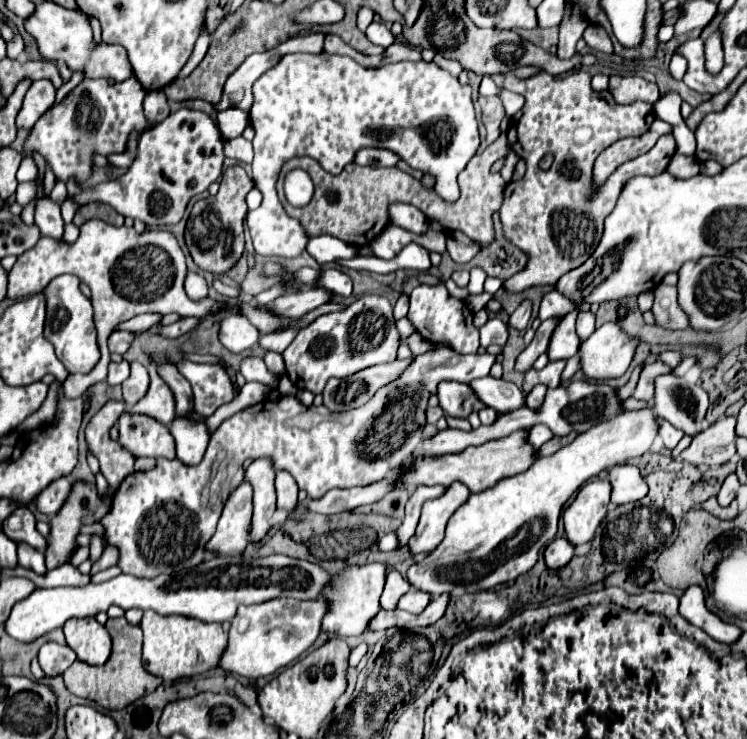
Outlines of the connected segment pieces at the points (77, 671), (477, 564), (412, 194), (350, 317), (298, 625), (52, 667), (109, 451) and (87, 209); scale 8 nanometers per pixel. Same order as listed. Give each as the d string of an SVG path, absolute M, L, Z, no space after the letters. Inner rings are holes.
M108 618L106 630L112 636L112 656L104 666L88 666L80 660L76 660L66 672L64 682L68 690L80 698L88 698L98 702L100 706L108 710L122 710L128 704L136 702L144 694L154 692L162 680L158 676L152 676L144 670L142 664L142 632L138 626L132 626L126 622L126 618Z
M652 406L642 410L632 410L632 412L620 412L620 416L614 416L612 420L606 420L604 424L596 424L596 428L578 434L578 438L572 444L560 448L554 456L536 460L526 472L516 474L512 478L504 478L494 488L472 494L468 502L460 506L450 518L446 526L446 536L438 544L438 548L430 552L422 562L416 562L408 568L408 582L412 584L414 590L440 596L444 592L450 594L456 586L474 584L476 590L490 590L498 584L516 580L520 574L528 572L536 564L540 548L544 548L556 536L560 510L566 504L566 500L584 482L598 476L602 470L608 470L614 464L624 464L636 456L646 454L652 448L654 438L658 436L658 428L660 428L658 414Z
M500 134L500 138L494 144L490 144L482 154L476 154L470 160L468 168L464 168L460 174L460 198L456 202L440 200L434 188L424 188L422 180L416 180L414 176L402 172L400 168L372 168L372 166L348 164L338 176L332 176L312 158L294 158L284 164L280 172L282 176L278 180L278 194L280 194L280 202L286 208L288 216L296 218L302 224L308 238L330 234L356 248L368 246L388 226L390 204L402 202L402 204L412 204L418 210L422 210L428 222L438 222L446 234L464 232L470 240L478 242L480 246L486 246L494 242L492 214L500 210L500 204L504 200L504 188L508 184L500 174L492 174L490 168L496 160L506 158L508 150L510 146L506 140L506 134ZM294 168L306 170L312 176L312 182L316 186L312 202L304 208L290 206L284 196L284 174L288 174Z
M366 294L350 304L344 312L318 316L312 324L302 328L294 342L282 352L286 374L300 390L320 394L330 378L346 378L368 366L396 360L400 334L394 326L392 306L386 298Z
M274 598L254 606L240 606L230 626L228 648L220 658L220 668L246 678L264 678L298 660L318 638L322 616L328 612L326 600Z
M50 642L40 648L38 660L40 660L40 666L46 672L46 676L58 676L76 660L76 652L68 646Z
M112 400L86 426L88 450L100 460L102 474L112 490L116 490L126 480L126 476L134 472L134 456L108 436L108 430L118 420L124 408L124 402Z
M92 202L92 204L82 206L82 208L78 210L78 214L74 216L74 224L76 224L76 226L82 226L84 222L94 220L94 218L104 220L104 222L108 222L108 224L112 224L112 226L124 226L124 218L122 218L112 206L102 204L102 202Z

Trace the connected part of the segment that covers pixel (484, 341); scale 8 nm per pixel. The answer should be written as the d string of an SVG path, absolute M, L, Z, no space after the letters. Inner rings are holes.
M492 318L480 328L480 344L482 344L482 348L488 348L490 344L504 346L506 340L508 340L508 326L500 318Z

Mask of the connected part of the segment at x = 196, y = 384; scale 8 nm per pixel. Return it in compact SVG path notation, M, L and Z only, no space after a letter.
M190 360L176 364L180 374L190 382L194 392L194 408L200 416L208 418L222 404L234 398L230 376L222 366L216 364L196 364Z

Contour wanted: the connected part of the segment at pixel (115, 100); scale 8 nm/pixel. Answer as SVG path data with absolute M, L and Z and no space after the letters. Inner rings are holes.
M132 76L124 82L110 84L108 80L82 80L60 104L48 110L36 126L30 130L24 142L24 156L34 152L42 154L54 176L62 182L74 178L76 184L86 182L92 176L94 154L110 156L126 150L126 140L132 130L144 132L146 118L142 112L142 100L146 92Z

